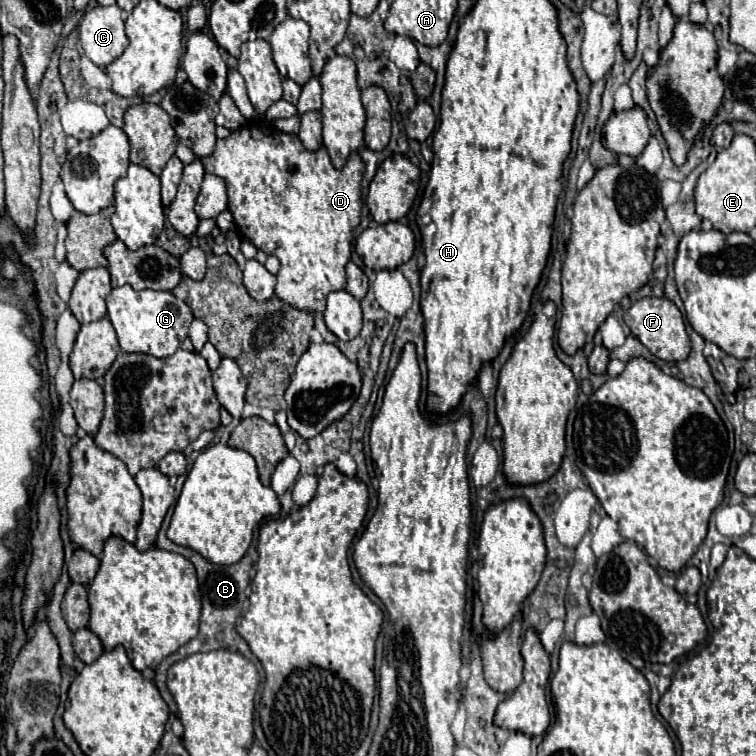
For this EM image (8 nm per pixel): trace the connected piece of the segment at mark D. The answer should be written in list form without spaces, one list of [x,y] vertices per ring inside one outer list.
[[[256,124],[234,130],[226,140],[218,140],[212,156],[202,158],[206,174],[220,176],[228,188],[228,208],[234,216],[236,230],[242,238],[248,238],[258,250],[274,254],[280,260],[276,274],[276,296],[290,306],[306,312],[324,312],[326,296],[346,286],[346,264],[352,252],[352,232],[360,224],[362,210],[361,180],[364,164],[360,156],[350,154],[346,166],[336,170],[322,146],[316,152],[308,152],[296,134],[276,130],[272,124]]]

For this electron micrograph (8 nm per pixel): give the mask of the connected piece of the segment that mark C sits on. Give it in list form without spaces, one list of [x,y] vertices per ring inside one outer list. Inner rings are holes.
[[[112,4],[86,10],[82,16],[78,38],[82,42],[84,54],[98,66],[108,66],[128,46],[120,14],[122,10]]]

